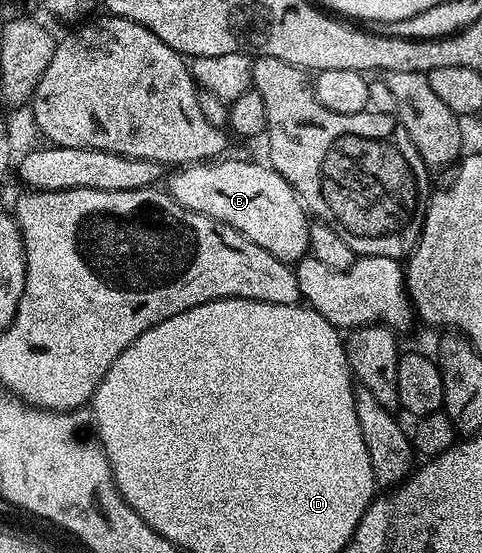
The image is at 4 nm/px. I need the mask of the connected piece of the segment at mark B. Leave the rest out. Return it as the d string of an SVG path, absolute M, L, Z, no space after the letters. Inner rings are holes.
M209 160L199 164L189 164L177 169L176 174L166 185L167 193L172 199L186 208L199 214L210 216L254 240L258 248L266 248L270 256L278 256L278 260L295 264L309 253L308 227L309 215L304 209L303 202L296 197L296 190L271 165L260 162L224 162L225 160Z

